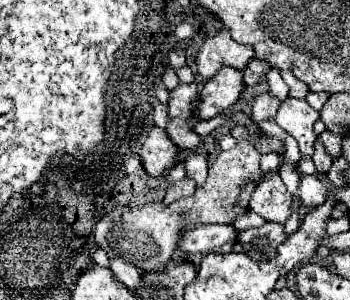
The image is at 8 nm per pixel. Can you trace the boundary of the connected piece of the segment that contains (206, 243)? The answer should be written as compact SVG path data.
M198 225L184 233L184 239L180 241L180 251L184 253L212 253L220 245L230 243L238 237L238 231L234 225Z

